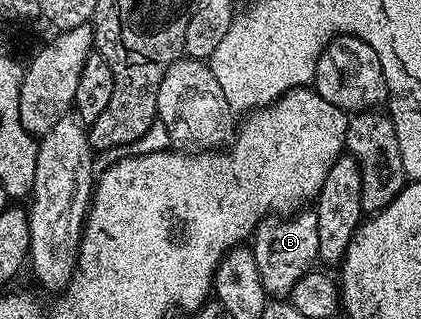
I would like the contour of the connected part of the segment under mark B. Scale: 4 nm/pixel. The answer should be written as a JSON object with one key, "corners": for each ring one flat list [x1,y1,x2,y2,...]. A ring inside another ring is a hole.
{"corners":[[304,208,290,216,268,216,255,227,253,249,257,260,257,272,261,272,261,284,272,299,290,295,293,284,301,280,316,265,317,216,314,209]]}

